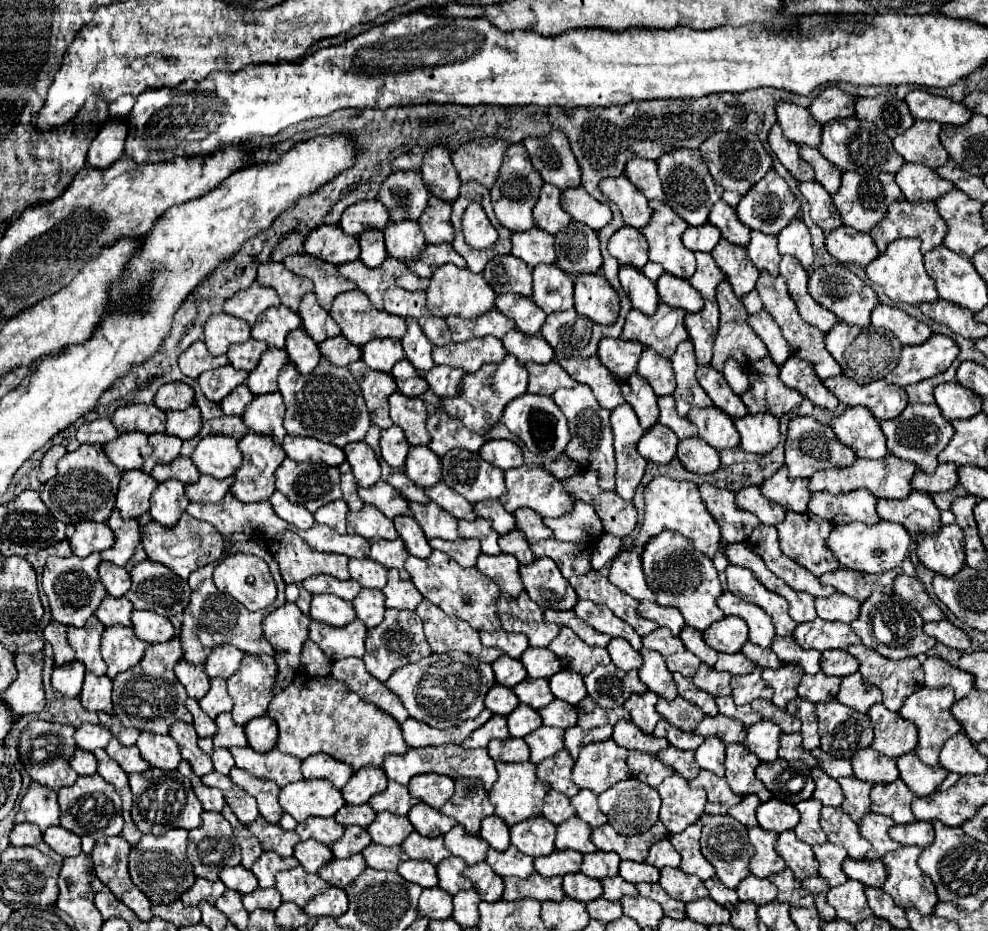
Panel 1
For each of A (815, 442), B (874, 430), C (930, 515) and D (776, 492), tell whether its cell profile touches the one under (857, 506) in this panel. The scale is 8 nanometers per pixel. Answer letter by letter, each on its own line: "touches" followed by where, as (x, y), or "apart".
A: apart
B: apart
C: touches (877, 511)
D: touches (808, 502)

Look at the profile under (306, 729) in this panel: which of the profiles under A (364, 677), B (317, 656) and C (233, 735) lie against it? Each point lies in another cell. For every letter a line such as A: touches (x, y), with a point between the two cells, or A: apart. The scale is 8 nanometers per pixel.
A: touches (363, 699)
B: touches (315, 676)
C: apart

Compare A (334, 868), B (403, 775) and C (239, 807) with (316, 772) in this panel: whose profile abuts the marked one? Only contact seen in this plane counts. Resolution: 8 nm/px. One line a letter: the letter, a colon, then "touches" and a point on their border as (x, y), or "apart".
A: apart
B: apart
C: apart

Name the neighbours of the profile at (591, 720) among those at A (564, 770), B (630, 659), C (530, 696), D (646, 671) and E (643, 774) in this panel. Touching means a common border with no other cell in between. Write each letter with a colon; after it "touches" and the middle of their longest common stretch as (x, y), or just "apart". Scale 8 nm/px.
A: apart
B: apart
C: apart
D: apart
E: apart

